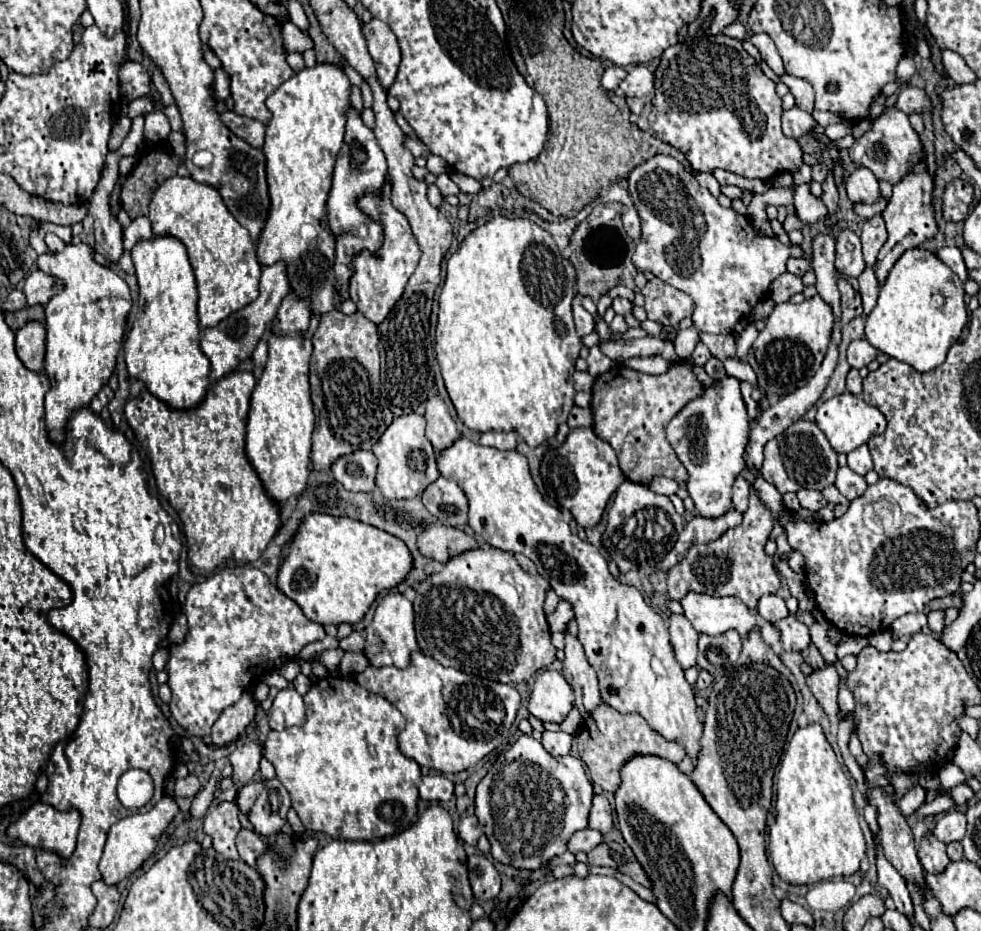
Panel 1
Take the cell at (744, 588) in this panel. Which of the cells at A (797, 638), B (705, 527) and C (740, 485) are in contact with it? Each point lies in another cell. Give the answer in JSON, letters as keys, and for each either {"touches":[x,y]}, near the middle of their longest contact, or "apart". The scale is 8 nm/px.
{"A":"apart","B":{"touches":[715,539]},"C":{"touches":[748,502]}}

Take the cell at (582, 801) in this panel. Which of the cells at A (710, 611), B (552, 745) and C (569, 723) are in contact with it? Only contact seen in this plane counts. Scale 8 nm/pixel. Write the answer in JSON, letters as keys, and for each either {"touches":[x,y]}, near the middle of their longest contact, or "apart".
{"A":"apart","B":{"touches":[550,753]},"C":"apart"}

